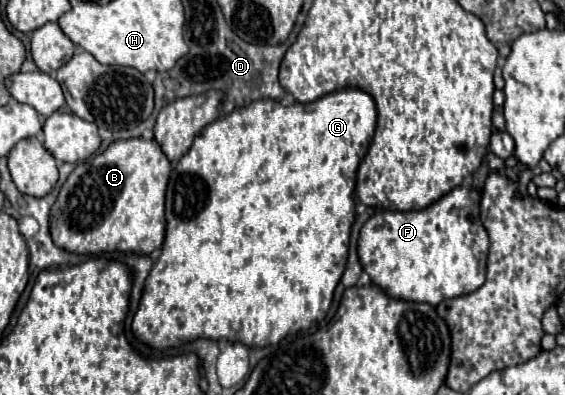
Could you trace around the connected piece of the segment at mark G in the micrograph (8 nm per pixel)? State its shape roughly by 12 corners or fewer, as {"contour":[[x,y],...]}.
{"contour":[[376,103],[196,135],[132,321],[278,343],[346,269]]}

